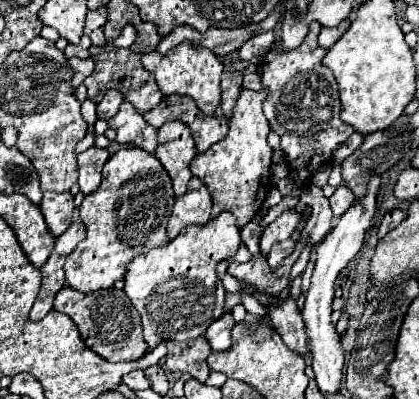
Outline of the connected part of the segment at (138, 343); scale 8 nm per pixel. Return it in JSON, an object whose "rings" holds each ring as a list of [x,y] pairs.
{"rings":[[[66,285],[58,291],[54,299],[54,309],[68,315],[76,323],[84,343],[106,361],[114,361],[114,363],[134,361],[140,359],[146,351],[146,341],[142,337],[142,327],[140,327],[140,315],[132,307],[130,299],[122,289],[112,287],[94,293],[82,293]]]}

